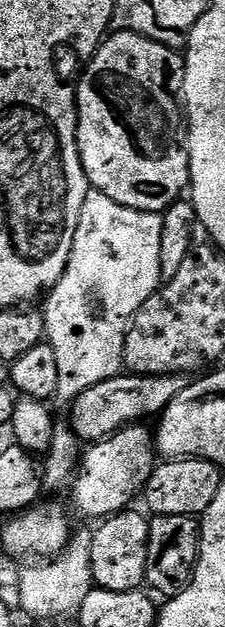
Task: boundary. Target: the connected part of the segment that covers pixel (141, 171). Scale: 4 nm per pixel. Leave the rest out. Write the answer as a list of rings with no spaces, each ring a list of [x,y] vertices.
[[[115,31],[114,33],[108,34],[103,42],[100,43],[94,55],[86,60],[87,68],[84,69],[83,76],[80,77],[79,83],[76,82],[74,84],[75,112],[77,113],[75,136],[77,137],[77,145],[79,146],[81,165],[87,175],[87,182],[94,190],[105,193],[105,197],[117,201],[117,205],[125,205],[129,209],[162,213],[180,198],[179,191],[186,192],[188,190],[191,180],[187,152],[184,144],[181,142],[181,107],[177,102],[176,96],[174,99],[174,97],[167,92],[167,62],[170,61],[171,55],[173,55],[172,48],[161,45],[149,37],[138,35],[132,31]]]

